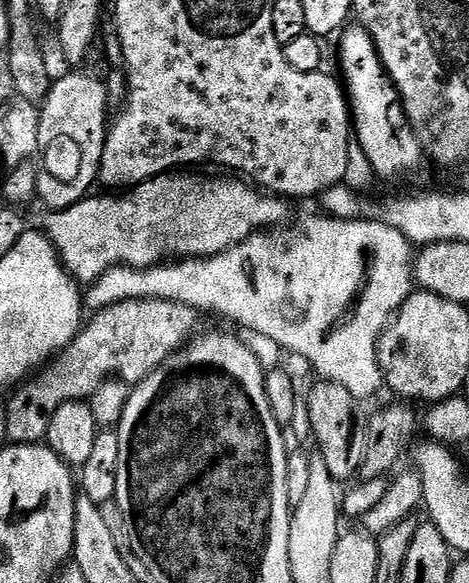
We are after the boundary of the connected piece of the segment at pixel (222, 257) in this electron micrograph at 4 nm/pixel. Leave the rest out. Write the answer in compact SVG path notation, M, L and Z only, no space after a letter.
M327 214L312 216L289 240L275 240L272 234L257 234L244 240L241 244L235 244L225 252L219 252L216 256L198 256L195 258L180 258L175 262L165 262L156 265L155 268L111 268L97 278L86 288L86 308L89 313L95 314L114 306L118 302L127 300L169 300L178 302L182 306L195 308L197 313L217 312L220 316L225 316L228 320L233 320L236 324L241 324L244 328L249 328L252 332L257 332L260 336L265 336L268 340L273 340L276 344L281 344L288 352L297 352L302 359L308 360L308 364L317 372L320 380L338 382L340 386L346 386L350 394L354 394L357 400L367 401L367 396L375 394L379 388L385 387L384 371L380 368L380 363L376 357L376 347L380 345L380 337L384 335L385 328L392 323L401 306L407 302L408 297L414 291L414 246L401 232L394 230L394 226L386 226L377 220L335 220Z

